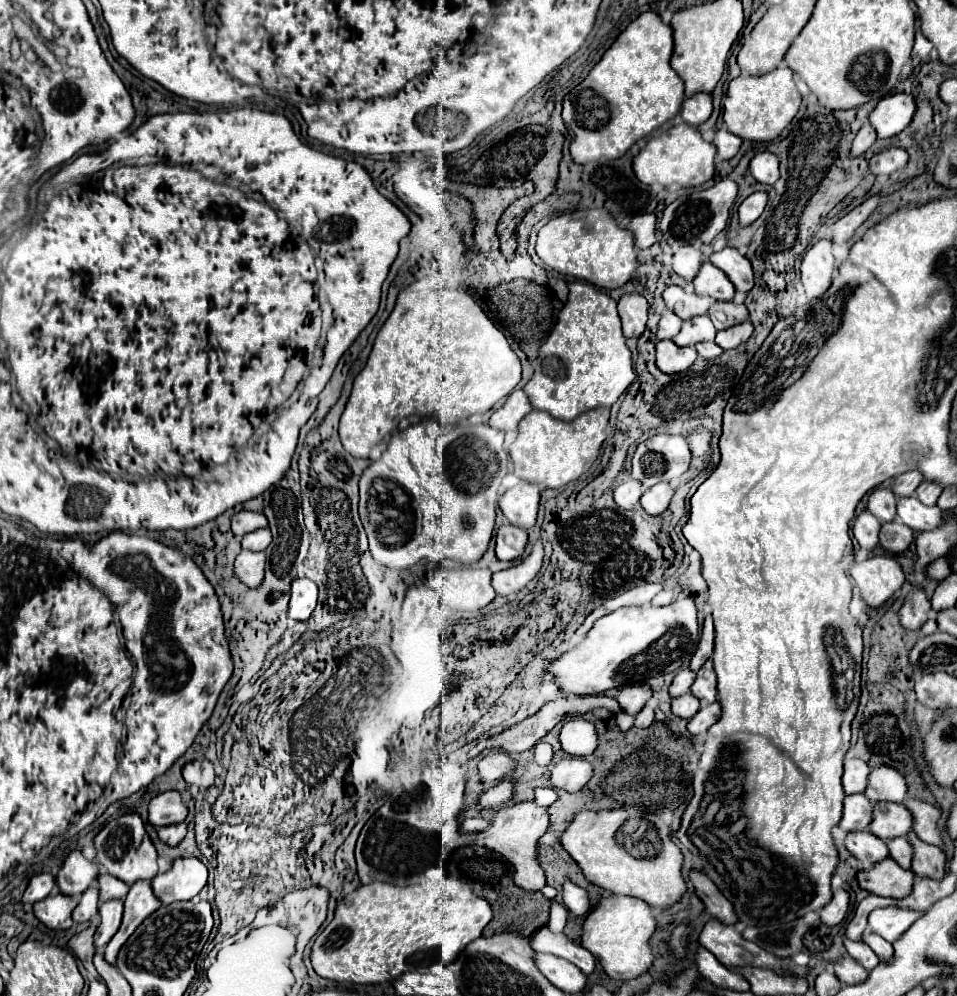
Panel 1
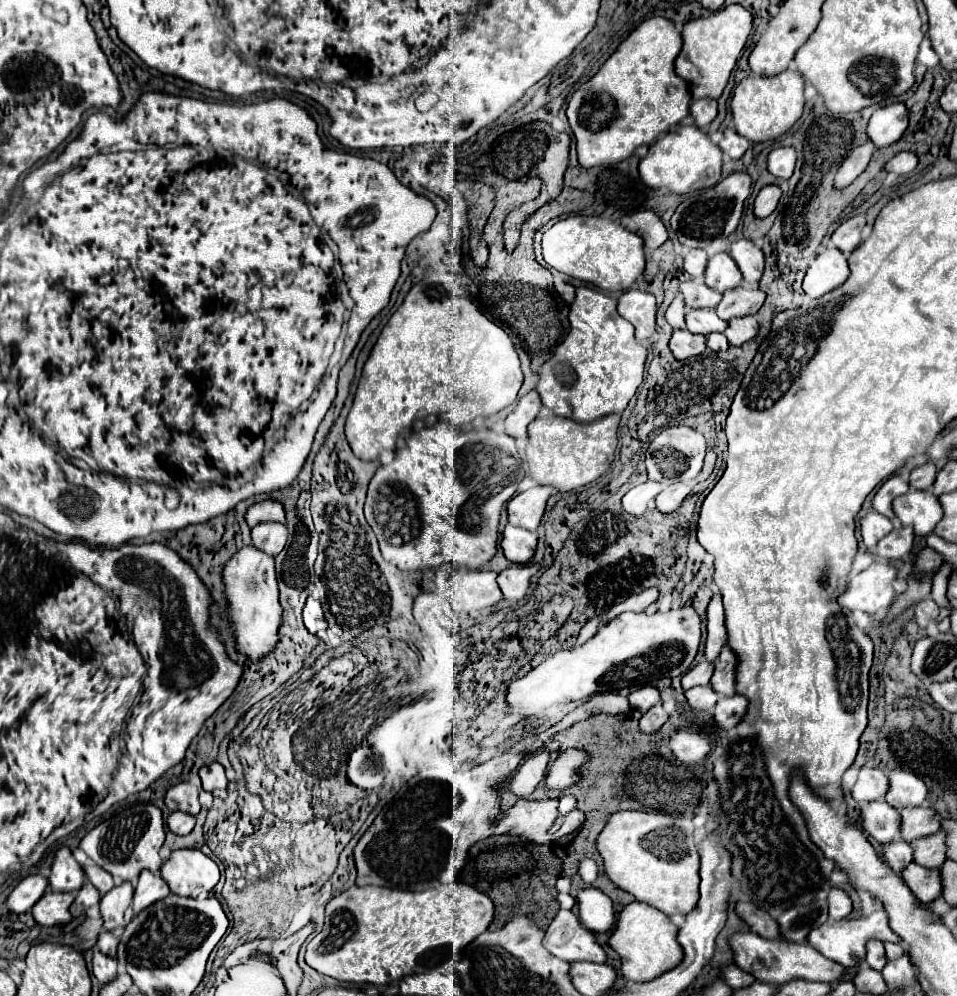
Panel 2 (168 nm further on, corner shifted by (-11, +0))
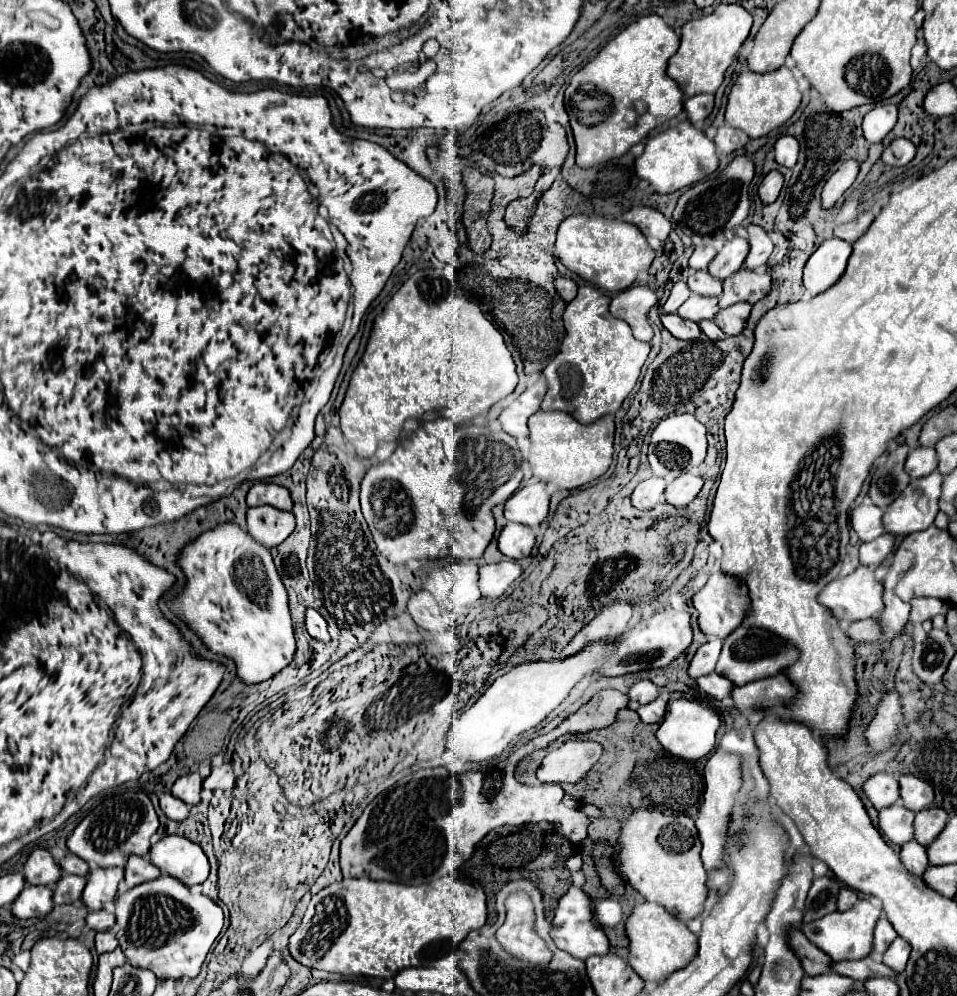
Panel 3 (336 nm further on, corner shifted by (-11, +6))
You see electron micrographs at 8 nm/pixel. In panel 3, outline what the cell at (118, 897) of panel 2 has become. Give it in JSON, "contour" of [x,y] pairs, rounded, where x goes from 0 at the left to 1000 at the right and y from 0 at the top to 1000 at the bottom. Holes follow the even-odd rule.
{"contour":[[[95,872],[91,881],[91,889],[87,895],[87,907],[95,915],[106,915],[110,909],[120,907],[124,887],[129,885],[131,874],[122,872]]]}

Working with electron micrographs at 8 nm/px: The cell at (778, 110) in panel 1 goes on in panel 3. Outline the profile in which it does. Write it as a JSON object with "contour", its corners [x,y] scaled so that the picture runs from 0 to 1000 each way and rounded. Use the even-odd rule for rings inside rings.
{"contour":[[[820,65],[806,73],[778,71],[770,77],[768,85],[764,87],[758,121],[768,130],[778,132],[785,140],[791,140],[801,136],[806,130],[816,128],[822,119],[827,119],[835,103],[837,103],[837,93],[833,89],[833,79],[827,73],[827,69],[822,69]]]}

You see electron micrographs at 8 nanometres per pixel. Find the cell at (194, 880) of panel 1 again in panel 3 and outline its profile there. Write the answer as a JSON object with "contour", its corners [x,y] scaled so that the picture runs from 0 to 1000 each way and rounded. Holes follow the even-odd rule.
{"contour":[[[175,838],[158,850],[158,864],[168,877],[183,881],[191,889],[210,889],[220,874],[218,862],[212,852],[187,838]]]}

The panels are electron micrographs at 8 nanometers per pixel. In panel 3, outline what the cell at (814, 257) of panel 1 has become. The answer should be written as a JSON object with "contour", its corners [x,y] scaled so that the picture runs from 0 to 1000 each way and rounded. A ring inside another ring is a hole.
{"contour":[[[875,238],[860,242],[858,248],[845,258],[839,272],[839,284],[843,292],[847,296],[856,296],[862,290],[870,288],[883,274],[887,256],[889,246],[885,242],[879,242]]]}

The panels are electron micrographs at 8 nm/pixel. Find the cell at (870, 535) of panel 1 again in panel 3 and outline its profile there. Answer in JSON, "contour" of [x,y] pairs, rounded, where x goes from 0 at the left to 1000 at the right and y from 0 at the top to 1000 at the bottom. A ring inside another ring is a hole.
{"contour":[[[898,507],[889,515],[889,527],[900,543],[912,543],[921,535],[925,535],[921,521],[923,513],[916,507]]]}

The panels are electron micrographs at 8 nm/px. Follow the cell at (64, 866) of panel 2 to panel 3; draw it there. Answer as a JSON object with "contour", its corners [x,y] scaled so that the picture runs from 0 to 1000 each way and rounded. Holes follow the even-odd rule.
{"contour":[[[34,852],[24,877],[32,889],[57,889],[64,883],[64,870],[49,852]]]}

